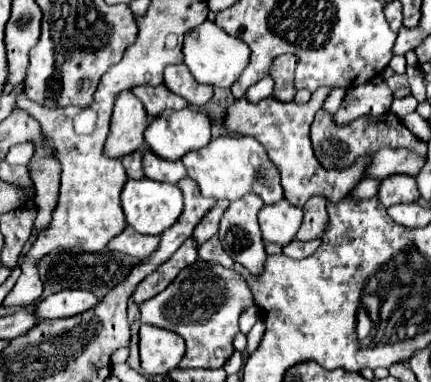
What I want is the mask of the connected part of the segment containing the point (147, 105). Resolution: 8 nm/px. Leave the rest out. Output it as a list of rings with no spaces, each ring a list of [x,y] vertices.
[[[158,85],[158,87],[136,87],[132,89],[132,93],[136,93],[136,97],[140,97],[144,109],[148,111],[148,115],[154,119],[158,117],[162,111],[174,111],[174,109],[184,109],[188,107],[188,103],[172,93],[166,85]]]

